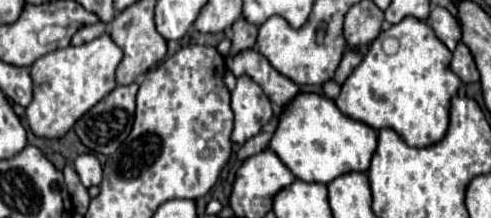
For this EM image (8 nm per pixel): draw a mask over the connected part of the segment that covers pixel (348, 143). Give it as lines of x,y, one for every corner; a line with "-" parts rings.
299,91
295,99
291,99
283,107
269,147
297,179
307,183
329,183
337,175
369,169
371,157
377,147
377,131
343,115
333,99

